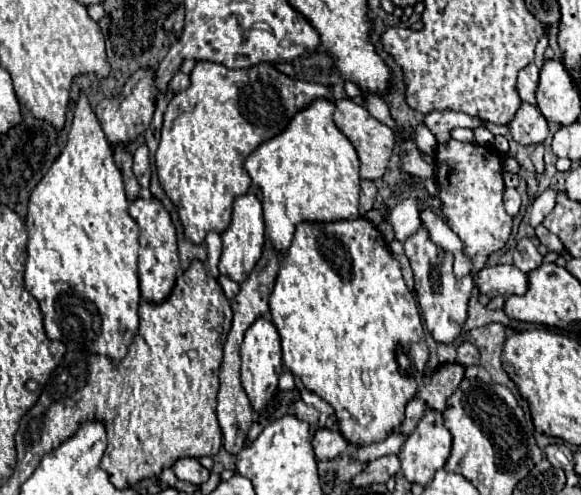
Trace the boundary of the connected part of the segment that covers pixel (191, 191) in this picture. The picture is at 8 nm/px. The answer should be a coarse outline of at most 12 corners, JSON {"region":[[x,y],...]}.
{"region":[[197,61],[157,175],[187,241],[231,225],[245,159],[325,85]]}

